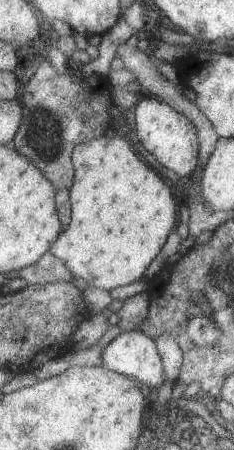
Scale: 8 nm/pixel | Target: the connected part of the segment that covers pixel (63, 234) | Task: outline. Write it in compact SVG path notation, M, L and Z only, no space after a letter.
M111 131L98 138L78 143L71 152L71 163L73 166L73 183L68 190L71 217L68 226L58 233L56 240L50 245L48 251L56 258L59 258L69 268L73 276L82 278L88 287L101 288L102 290L110 292L110 290L117 286L124 286L125 284L140 280L150 261L160 252L160 248L162 248L166 236L170 234L170 231L175 230L176 206L174 206L174 202L172 201L170 188L160 179L157 171L149 166L143 160L143 157L128 144L124 132Z

